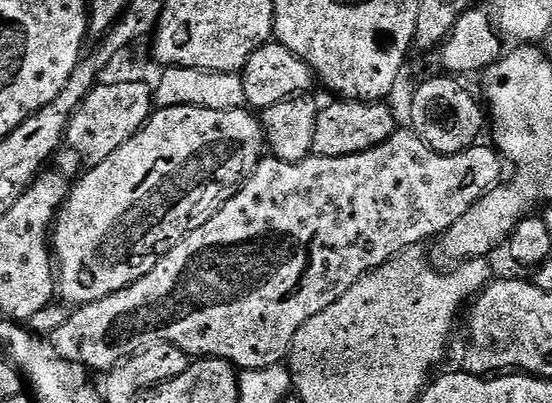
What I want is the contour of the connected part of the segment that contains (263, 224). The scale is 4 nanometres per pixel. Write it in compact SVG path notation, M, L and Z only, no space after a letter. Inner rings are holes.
M400 128L389 139L385 139L385 143L357 155L344 157L312 155L297 163L285 163L270 155L264 156L239 193L233 195L233 199L229 199L229 203L225 203L225 207L221 207L221 211L213 215L213 219L209 219L209 223L205 223L203 229L193 231L181 244L168 251L167 256L160 257L157 267L153 267L149 275L145 275L140 281L133 282L129 287L105 299L95 301L91 305L84 305L72 312L65 325L53 333L55 348L67 360L82 365L88 371L116 369L117 366L130 361L133 357L138 357L144 349L149 349L153 345L176 345L181 352L187 354L188 358L228 361L239 371L268 369L270 365L284 364L295 344L295 336L301 331L301 327L309 323L309 319L333 307L333 303L337 303L337 299L341 299L341 295L345 295L345 291L353 288L366 273L380 269L387 262L406 254L408 252L406 249L410 245L419 245L430 237L438 238L446 233L449 227L453 227L453 223L457 223L457 219L461 219L461 215L465 215L465 211L469 211L469 207L476 205L489 190L499 188L504 180L504 158L490 144L487 146L483 145L484 143L476 143L464 153L454 153L453 156L446 157L444 153L430 149L420 139L418 132L408 129Z

